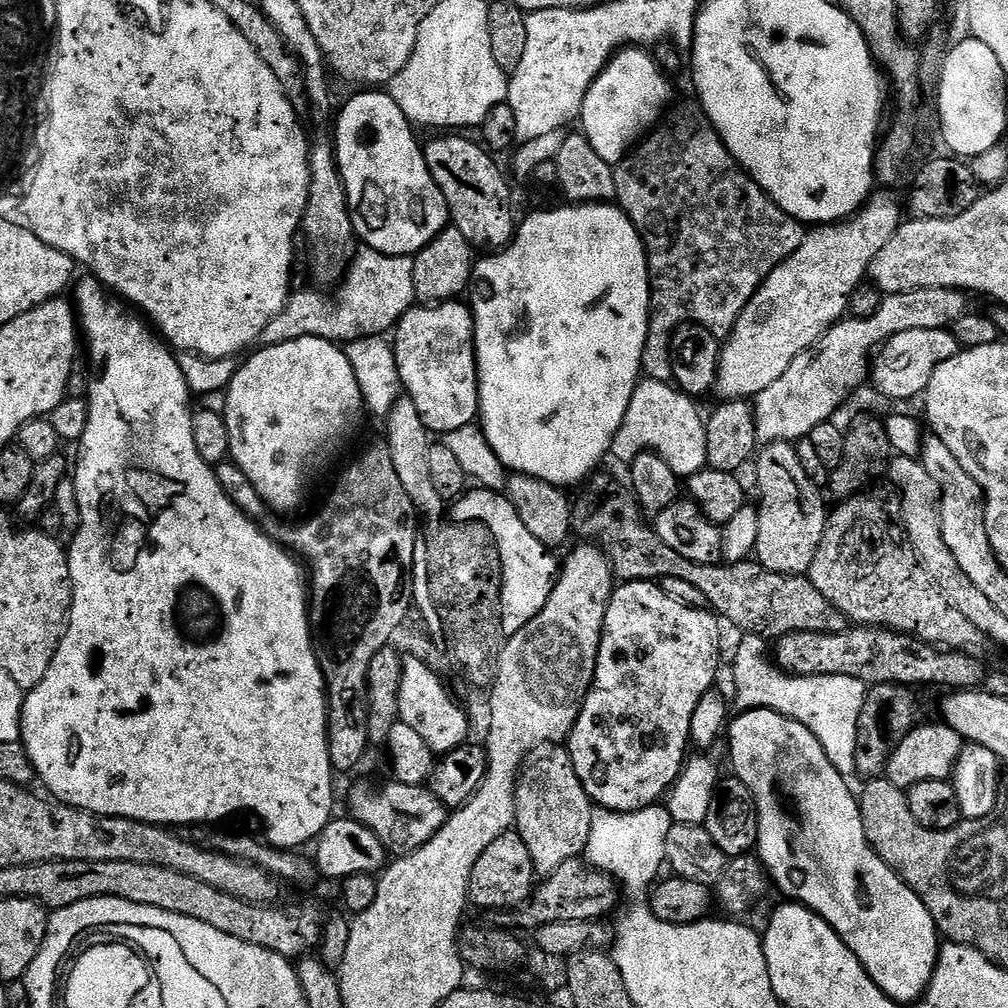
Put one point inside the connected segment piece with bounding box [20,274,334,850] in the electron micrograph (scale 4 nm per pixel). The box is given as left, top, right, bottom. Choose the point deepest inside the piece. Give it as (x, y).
(186, 687)

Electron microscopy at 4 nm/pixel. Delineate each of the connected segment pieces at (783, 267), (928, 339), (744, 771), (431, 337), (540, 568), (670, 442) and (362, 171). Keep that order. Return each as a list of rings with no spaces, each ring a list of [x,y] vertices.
[[[876,190],[868,198],[868,203],[860,209],[854,216],[839,221],[834,224],[825,224],[816,226],[805,235],[802,246],[798,246],[798,250],[794,250],[794,254],[790,254],[786,259],[768,275],[760,289],[754,294],[754,298],[750,298],[750,302],[746,306],[746,310],[742,312],[734,330],[726,338],[726,343],[720,349],[720,369],[718,370],[718,378],[716,379],[715,395],[720,395],[721,401],[726,400],[746,400],[751,401],[758,394],[762,394],[762,390],[767,390],[773,382],[778,382],[778,378],[782,378],[782,374],[786,374],[786,370],[790,370],[790,362],[794,362],[794,358],[798,358],[798,354],[808,351],[814,347],[838,321],[845,319],[848,312],[848,303],[854,294],[854,290],[858,285],[865,283],[868,276],[868,267],[874,262],[874,258],[878,258],[878,253],[886,246],[886,242],[890,242],[890,238],[894,238],[894,234],[898,234],[900,225],[906,219],[905,209],[902,207],[902,200],[895,196],[892,190]]]
[[[939,328],[938,330],[906,330],[902,334],[894,334],[878,352],[874,360],[874,380],[876,376],[876,388],[884,396],[892,400],[912,400],[923,397],[930,386],[930,378],[942,362],[954,358],[962,350],[961,344],[956,341],[955,331]]]
[[[749,708],[741,711],[739,715],[740,717],[737,720],[735,717],[726,729],[726,741],[728,740],[728,750],[726,749],[726,752],[728,756],[729,754],[732,755],[732,768],[736,771],[733,772],[735,779],[741,780],[748,787],[756,803],[756,813],[758,814],[756,848],[760,861],[768,869],[775,891],[777,888],[784,895],[784,898],[797,904],[804,904],[810,910],[818,913],[839,934],[842,942],[846,942],[846,946],[850,946],[850,950],[858,958],[858,962],[862,962],[862,966],[870,974],[873,982],[890,999],[896,1001],[897,1005],[915,1005],[916,1001],[927,990],[928,983],[932,981],[932,975],[936,969],[936,960],[940,956],[942,947],[942,937],[936,931],[934,918],[930,918],[930,910],[926,910],[922,898],[918,898],[918,894],[914,890],[910,890],[910,886],[904,884],[904,879],[894,870],[890,870],[890,866],[886,866],[886,862],[882,862],[882,858],[878,858],[878,854],[869,846],[866,830],[862,830],[862,814],[860,813],[860,801],[857,793],[855,791],[851,792],[848,789],[849,781],[841,772],[834,770],[830,758],[826,758],[826,750],[822,750],[822,742],[818,742],[818,738],[814,738],[814,734],[810,734],[810,730],[806,730],[806,726],[802,726],[802,722],[794,722],[789,716],[783,716],[769,708]]]
[[[464,302],[414,306],[396,323],[394,347],[407,399],[418,406],[429,432],[443,434],[473,423],[480,414],[480,376],[476,372],[476,319]]]
[[[477,487],[465,492],[451,505],[450,516],[458,524],[484,524],[494,534],[504,567],[500,595],[500,627],[508,634],[522,630],[522,626],[526,626],[530,618],[537,616],[542,606],[546,606],[554,590],[558,579],[558,560],[552,557],[555,555],[546,550],[544,544],[538,542],[534,534],[530,534],[530,530],[526,530],[526,525],[507,495],[492,492],[489,488]]]
[[[641,379],[630,398],[630,406],[626,410],[626,418],[612,439],[611,459],[621,460],[624,466],[631,465],[634,458],[643,452],[657,452],[670,465],[674,474],[683,477],[686,470],[684,464],[692,466],[707,465],[706,458],[706,420],[696,409],[697,401],[685,392],[662,381]]]
[[[360,90],[357,92],[360,93],[357,96],[350,97],[345,102],[344,109],[341,110],[340,117],[336,120],[336,140],[334,139],[336,165],[340,167],[340,177],[348,195],[348,209],[352,215],[352,225],[361,245],[373,248],[374,251],[381,252],[387,256],[412,256],[415,253],[421,252],[424,249],[424,245],[429,244],[439,232],[443,232],[445,228],[449,227],[448,203],[426,166],[426,158],[424,157],[421,141],[416,141],[417,129],[412,121],[406,118],[406,114],[402,114],[398,102],[394,102],[391,94],[384,90]]]

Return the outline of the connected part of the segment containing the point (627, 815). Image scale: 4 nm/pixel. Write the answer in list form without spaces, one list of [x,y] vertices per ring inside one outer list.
[[[717,750],[693,755],[684,766],[679,779],[669,795],[668,812],[661,806],[643,808],[637,812],[611,812],[596,808],[590,822],[590,838],[584,848],[584,856],[591,867],[606,873],[622,885],[623,891],[632,900],[649,895],[650,886],[657,883],[660,867],[666,864],[666,834],[670,834],[673,823],[702,826],[709,814],[710,802],[719,784],[720,762],[723,753]]]

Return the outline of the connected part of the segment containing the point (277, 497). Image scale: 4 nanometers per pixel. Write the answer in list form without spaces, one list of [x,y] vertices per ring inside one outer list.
[[[303,336],[294,342],[282,342],[281,344],[270,344],[261,347],[261,352],[253,351],[245,364],[241,363],[237,367],[234,378],[228,384],[226,395],[223,397],[224,421],[226,430],[230,430],[230,460],[237,464],[242,472],[250,478],[250,482],[258,494],[268,503],[268,507],[277,514],[289,514],[304,500],[304,491],[312,484],[312,479],[331,462],[335,456],[340,456],[344,452],[344,447],[352,440],[352,435],[360,428],[360,423],[366,417],[366,409],[362,396],[362,390],[359,389],[358,380],[355,378],[354,366],[350,364],[350,358],[347,357],[345,349],[339,343],[323,340],[317,336]]]

